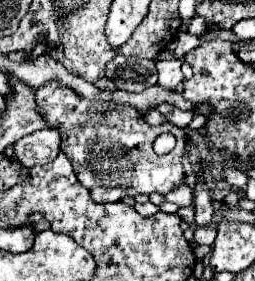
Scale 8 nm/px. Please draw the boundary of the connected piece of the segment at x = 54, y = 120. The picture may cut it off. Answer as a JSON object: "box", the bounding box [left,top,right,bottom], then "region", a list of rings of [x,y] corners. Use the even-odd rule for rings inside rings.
{"box":[35,80,185,204],"region":[[[51,80],[35,92],[37,96],[37,112],[49,122],[49,128],[59,130],[61,134],[61,152],[67,154],[67,158],[73,164],[73,170],[79,178],[79,182],[91,192],[93,202],[105,204],[105,202],[117,202],[125,196],[137,196],[137,194],[167,194],[169,190],[183,184],[183,148],[185,148],[185,134],[181,128],[173,124],[163,126],[149,126],[141,112],[137,112],[131,104],[117,104],[113,100],[85,100],[79,98],[79,94],[71,88],[63,88],[57,80]],[[171,132],[177,136],[177,146],[167,156],[157,156],[153,152],[153,142],[159,134]]]}

